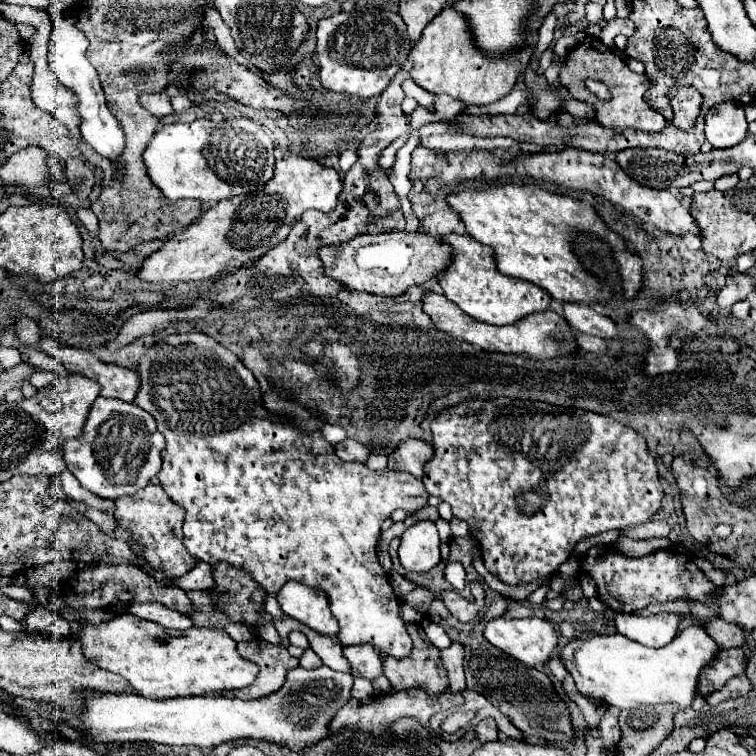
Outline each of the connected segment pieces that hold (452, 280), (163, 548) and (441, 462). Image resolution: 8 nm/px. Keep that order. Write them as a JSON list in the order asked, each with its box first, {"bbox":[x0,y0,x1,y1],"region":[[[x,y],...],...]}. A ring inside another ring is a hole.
[{"bbox":[437,233,551,325],"region":[[[443,233],[437,239],[439,243],[451,249],[451,263],[439,275],[443,295],[447,295],[449,301],[453,301],[469,317],[475,317],[477,321],[485,321],[491,325],[509,325],[523,319],[529,313],[545,311],[549,307],[551,295],[545,289],[535,287],[529,281],[501,275],[491,257],[493,251],[487,249],[487,245],[479,245],[479,241],[471,239],[469,235],[457,233]]]},{"bbox":[115,483,197,579],"region":[[[149,483],[147,487],[139,489],[139,493],[133,493],[131,497],[119,497],[119,501],[115,501],[115,519],[119,525],[123,525],[135,535],[137,553],[145,557],[153,567],[163,569],[173,579],[185,575],[195,567],[197,559],[191,557],[191,553],[187,553],[183,545],[183,533],[181,533],[183,519],[185,519],[183,507],[175,505],[171,497],[167,497],[161,485]]]},{"bbox":[423,397,663,585],"region":[[[499,397],[495,401],[465,401],[457,407],[445,409],[433,419],[431,431],[433,431],[435,457],[425,465],[423,483],[431,495],[437,495],[441,501],[451,505],[453,517],[467,521],[471,535],[475,539],[479,539],[479,543],[481,543],[485,567],[489,569],[489,573],[497,575],[505,583],[517,585],[517,583],[531,583],[531,581],[547,579],[569,557],[569,553],[577,545],[577,541],[597,535],[597,533],[603,533],[603,531],[609,531],[609,529],[625,529],[625,527],[641,525],[641,523],[649,521],[661,509],[663,489],[659,483],[655,459],[649,455],[645,439],[637,431],[633,431],[609,417],[603,417],[603,415],[597,415],[591,411],[583,411],[583,409],[555,407],[555,405],[541,403],[541,401],[521,401],[521,399]]]}]

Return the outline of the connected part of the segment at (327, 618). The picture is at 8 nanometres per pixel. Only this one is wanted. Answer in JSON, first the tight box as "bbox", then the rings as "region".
{"bbox":[277,581,339,635],"region":[[[289,581],[277,593],[277,601],[287,617],[301,621],[321,635],[337,635],[339,623],[335,621],[325,593],[307,587],[299,581]]]}

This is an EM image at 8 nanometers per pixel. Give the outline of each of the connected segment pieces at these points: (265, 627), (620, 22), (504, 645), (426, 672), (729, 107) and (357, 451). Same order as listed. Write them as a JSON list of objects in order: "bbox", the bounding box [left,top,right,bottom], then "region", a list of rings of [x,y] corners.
[{"bbox":[257,620,280,645],"region":[[[272,620],[263,621],[257,628],[259,637],[274,645],[280,644],[280,637]]]},{"bbox":[599,19,635,49],"region":[[[611,19],[607,21],[603,29],[599,34],[599,40],[609,49],[613,49],[614,39],[617,35],[625,35],[625,37],[631,37],[635,33],[635,25],[631,19]]]},{"bbox":[483,617,557,667],"region":[[[497,617],[485,625],[483,635],[493,647],[501,649],[503,653],[515,657],[517,661],[521,661],[529,667],[533,667],[535,663],[545,663],[549,659],[549,655],[553,653],[553,649],[557,647],[557,631],[553,629],[553,625],[547,619],[539,619],[539,617],[527,617],[527,619]]]},{"bbox":[383,625,447,693],"region":[[[409,625],[407,631],[413,639],[409,659],[401,661],[401,665],[393,665],[393,661],[385,661],[383,655],[383,675],[391,681],[391,687],[431,687],[433,693],[447,683],[441,651],[427,639],[421,627]]]},{"bbox":[705,103,747,149],"region":[[[721,103],[705,117],[705,137],[715,149],[737,145],[747,135],[747,121],[739,103]]]},{"bbox":[335,439,369,463],"region":[[[345,439],[345,441],[337,443],[335,453],[343,461],[359,461],[359,463],[365,463],[369,457],[369,451],[365,451],[365,447],[353,439]]]}]

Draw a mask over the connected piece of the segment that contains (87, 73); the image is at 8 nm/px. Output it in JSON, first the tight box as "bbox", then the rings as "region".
{"bbox":[47,1,125,163],"region":[[[55,1],[55,3],[49,5],[47,11],[49,11],[49,17],[51,17],[51,27],[53,27],[51,29],[51,43],[49,43],[49,61],[51,61],[51,67],[53,67],[55,75],[59,77],[59,81],[65,87],[69,87],[79,99],[77,107],[79,107],[79,117],[81,117],[81,123],[79,123],[81,135],[99,155],[103,155],[103,157],[111,159],[113,163],[117,163],[121,153],[123,153],[125,135],[123,135],[123,129],[119,127],[119,121],[115,121],[115,117],[109,113],[107,105],[105,105],[105,95],[103,95],[101,83],[97,79],[95,67],[85,57],[89,41],[75,27],[77,17],[73,13],[67,13],[63,3]]]}

